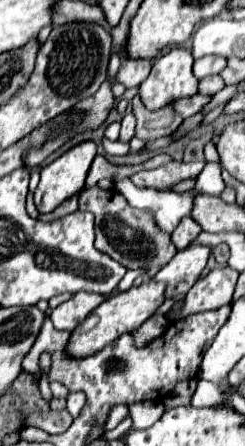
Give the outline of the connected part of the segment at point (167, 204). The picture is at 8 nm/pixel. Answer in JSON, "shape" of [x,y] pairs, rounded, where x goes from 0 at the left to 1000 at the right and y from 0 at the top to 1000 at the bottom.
{"shape":[[[531,399],[469,408],[465,422],[539,464],[620,473],[645,509],[661,509],[661,518],[678,522],[702,522],[727,496],[776,478],[776,460],[784,460],[776,428],[686,433],[686,428],[580,424],[555,419]]]}

